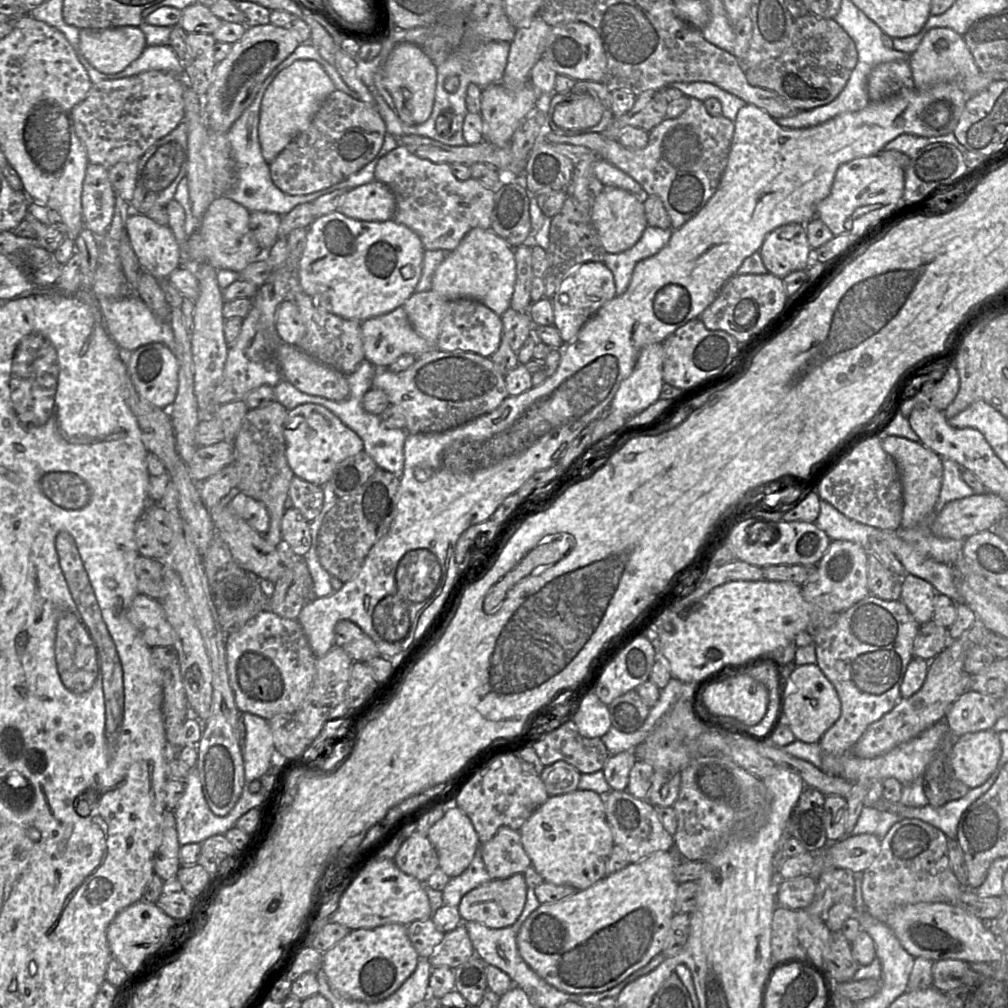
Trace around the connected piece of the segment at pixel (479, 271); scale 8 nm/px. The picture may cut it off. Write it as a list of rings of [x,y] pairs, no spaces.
[[[476,227],[436,269],[432,290],[447,300],[475,300],[501,317],[510,307],[515,281],[514,248],[492,229]]]

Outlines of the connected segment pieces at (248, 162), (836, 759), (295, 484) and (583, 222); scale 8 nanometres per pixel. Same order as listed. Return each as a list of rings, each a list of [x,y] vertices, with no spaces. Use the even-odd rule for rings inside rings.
[[[303,42],[300,44],[283,62],[281,62],[265,79],[263,84],[261,85],[255,99],[248,106],[241,116],[234,122],[230,130],[227,132],[228,140],[232,147],[232,153],[236,164],[237,169],[237,183],[236,185],[225,195],[228,199],[233,200],[242,206],[244,206],[250,213],[252,212],[268,212],[268,213],[276,213],[280,216],[284,216],[288,214],[292,209],[296,206],[313,202],[317,198],[320,198],[323,195],[329,194],[338,189],[353,189],[372,181],[375,181],[375,168],[378,161],[384,157],[387,153],[394,150],[398,146],[400,146],[399,139],[394,137],[391,134],[386,133],[384,138],[383,146],[378,153],[378,155],[365,167],[356,172],[355,174],[348,177],[346,180],[330,186],[329,188],[300,196],[292,196],[283,193],[272,181],[270,175],[270,164],[268,164],[261,151],[261,146],[258,137],[258,127],[259,127],[259,119],[260,119],[260,107],[262,103],[263,96],[271,85],[276,76],[284,69],[289,67],[293,62],[297,60],[315,60],[322,65],[326,73],[329,75],[331,80],[333,81],[337,90],[340,90],[347,95],[351,96],[354,99],[359,99],[359,94],[351,89],[342,79],[337,69],[327,60],[325,60],[319,53],[318,49],[311,42]]]
[[[945,720],[939,721],[911,740],[872,759],[859,758],[849,752],[843,755],[825,753],[821,749],[819,742],[806,743],[797,739],[791,744],[780,748],[792,756],[812,763],[829,775],[840,776],[853,783],[850,793],[845,798],[848,804],[846,836],[849,836],[857,823],[862,808],[866,806],[866,799],[868,801],[868,793],[872,785],[881,783],[886,778],[895,778],[903,786],[906,786],[916,779],[923,777],[929,763],[942,747],[944,738],[948,733],[949,729]]]
[[[294,476],[288,496],[292,501],[292,506],[299,510],[308,522],[312,522],[322,510],[324,492],[321,486]]]
[[[569,195],[560,212],[551,218],[550,245],[546,250],[545,297],[552,299],[563,278],[577,266],[587,262],[603,262],[607,254],[592,222],[592,208],[585,208]]]

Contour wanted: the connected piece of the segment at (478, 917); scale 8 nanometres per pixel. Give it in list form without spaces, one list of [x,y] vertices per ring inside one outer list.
[[[523,874],[506,879],[490,880],[465,894],[458,907],[463,921],[475,921],[489,928],[505,928],[513,925],[521,915],[527,899],[527,884]]]

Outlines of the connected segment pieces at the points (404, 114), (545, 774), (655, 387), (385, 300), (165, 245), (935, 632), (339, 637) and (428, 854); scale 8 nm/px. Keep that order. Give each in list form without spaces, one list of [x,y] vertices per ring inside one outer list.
[[[410,42],[397,44],[386,58],[381,81],[383,89],[385,83],[390,91],[395,113],[404,124],[419,125],[428,120],[435,101],[437,70],[420,46]]]
[[[564,761],[545,766],[540,777],[549,796],[562,795],[578,789],[581,773]]]
[[[662,343],[642,348],[632,373],[621,382],[607,412],[633,417],[660,399],[663,361]]]
[[[334,211],[317,217],[308,228],[304,251],[299,261],[299,288],[312,298],[313,304],[348,320],[362,323],[403,307],[416,292],[423,270],[425,249],[419,236],[395,219],[386,222],[358,221]]]
[[[133,212],[126,222],[126,234],[143,271],[157,280],[168,278],[183,264],[183,249],[168,226]]]
[[[932,619],[920,627],[913,646],[914,657],[930,662],[947,647],[949,642],[948,629]]]
[[[350,620],[336,624],[335,645],[341,647],[353,661],[365,662],[380,656],[374,641]]]
[[[411,830],[402,843],[394,862],[401,871],[421,882],[425,882],[439,866],[438,854],[428,836],[416,830]]]

